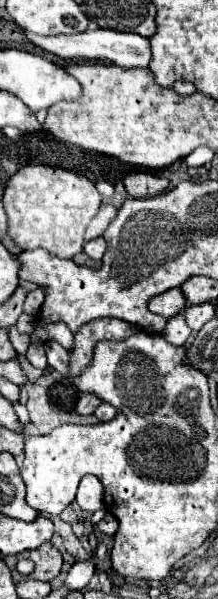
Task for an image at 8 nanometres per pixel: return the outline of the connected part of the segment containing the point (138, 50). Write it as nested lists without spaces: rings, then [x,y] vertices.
[[[98,28],[98,30],[86,30],[82,34],[60,34],[60,36],[38,36],[30,32],[24,34],[28,42],[32,42],[34,46],[64,60],[106,60],[122,68],[138,68],[138,66],[146,68],[150,62],[150,42],[132,32],[114,32]]]

